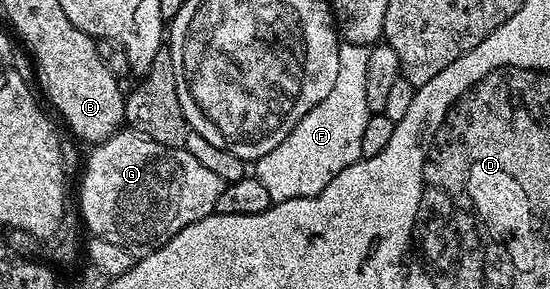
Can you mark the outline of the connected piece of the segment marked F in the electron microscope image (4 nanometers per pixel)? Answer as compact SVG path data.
M340 44L337 55L337 83L333 83L333 91L309 111L269 151L269 155L260 157L254 162L253 175L269 191L271 202L316 197L345 167L363 157L361 151L361 134L365 132L365 123L369 116L365 99L365 67L369 63L370 48L366 45Z

